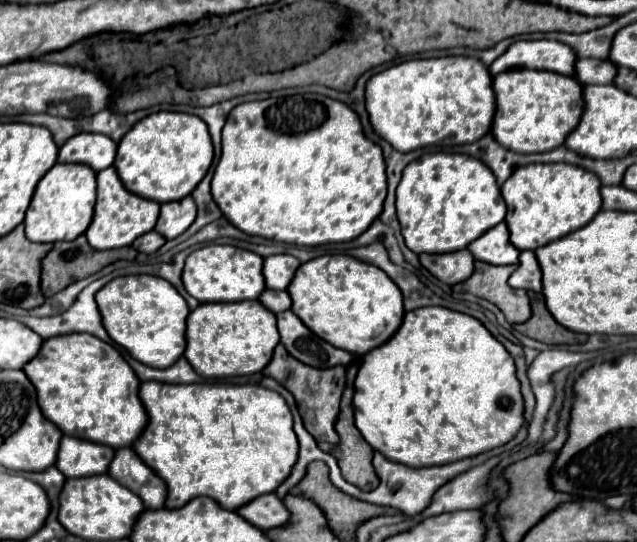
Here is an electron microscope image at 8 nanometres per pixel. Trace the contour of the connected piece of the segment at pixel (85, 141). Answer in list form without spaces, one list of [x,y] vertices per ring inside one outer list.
[[[75,134],[61,146],[59,162],[79,162],[93,170],[105,170],[113,164],[117,154],[117,142],[105,138],[105,134]]]

